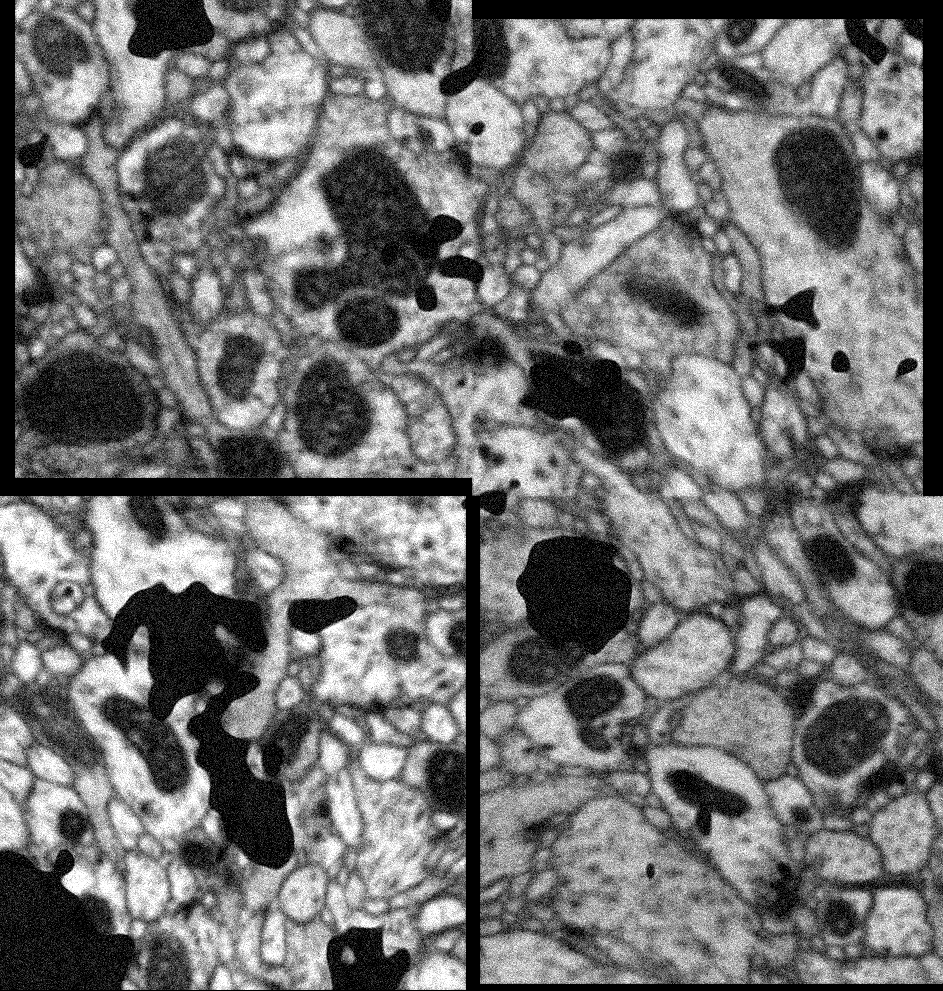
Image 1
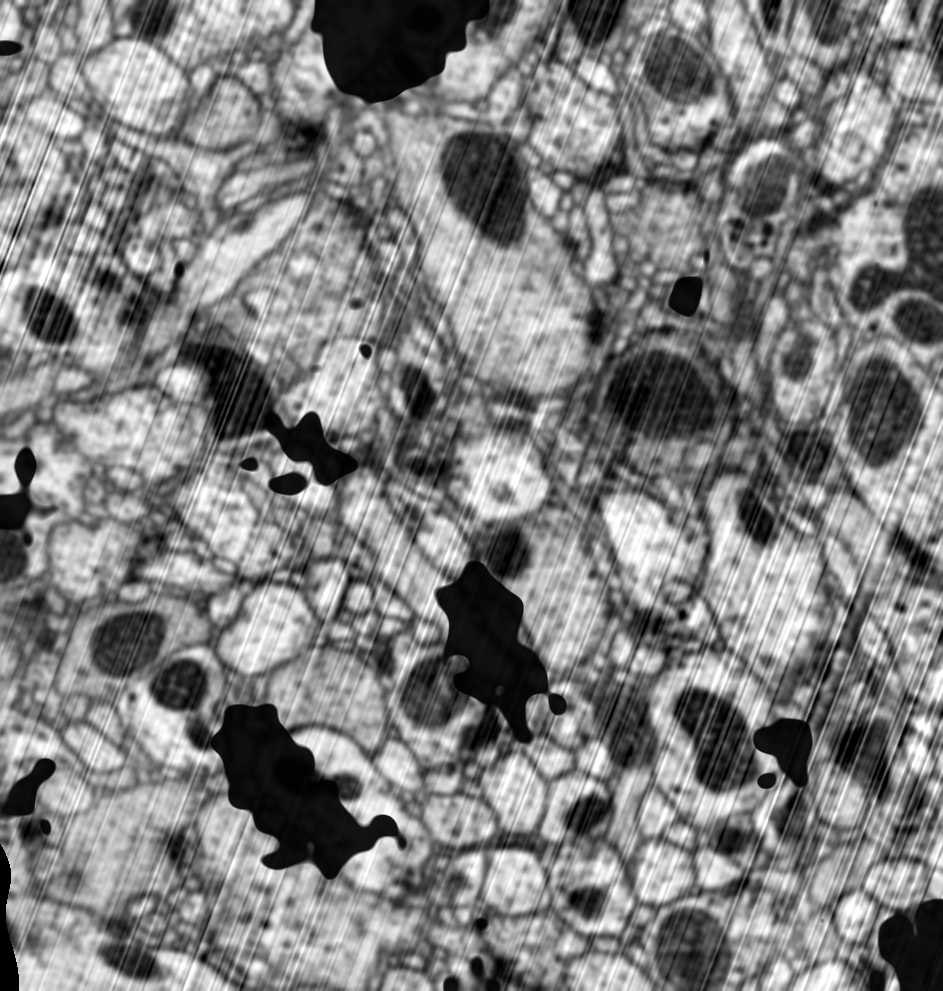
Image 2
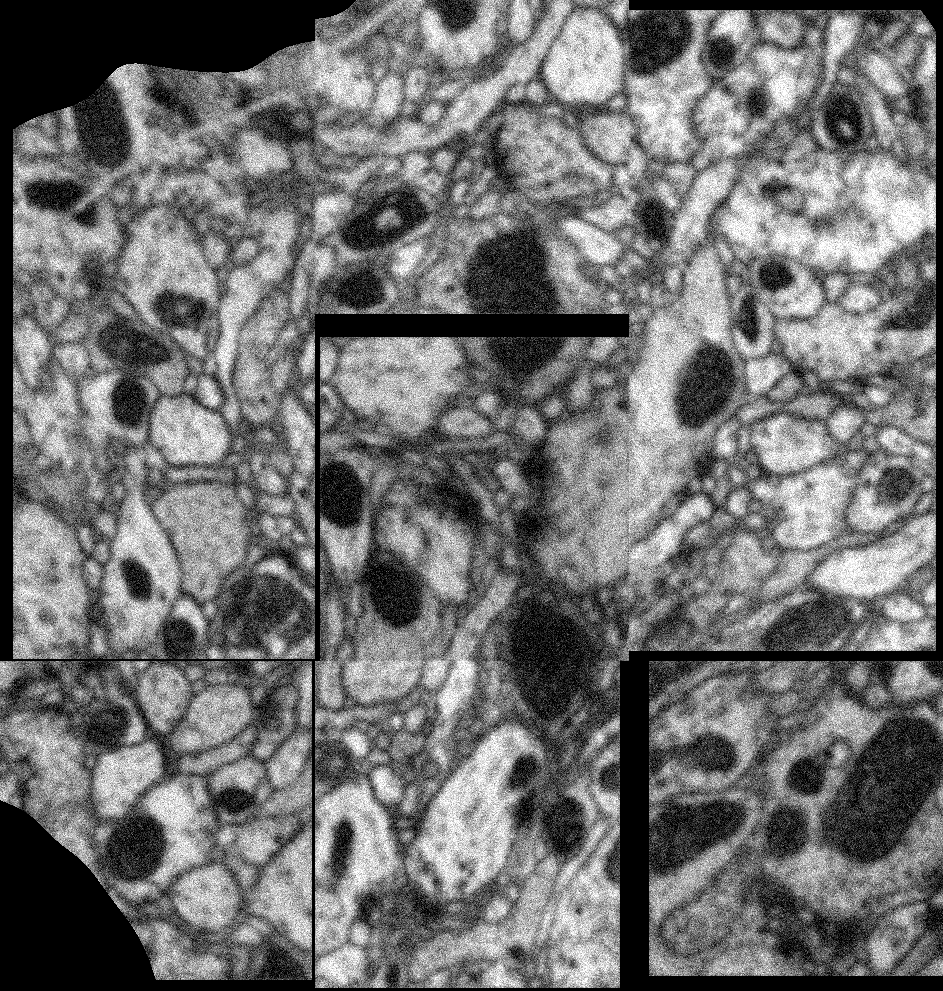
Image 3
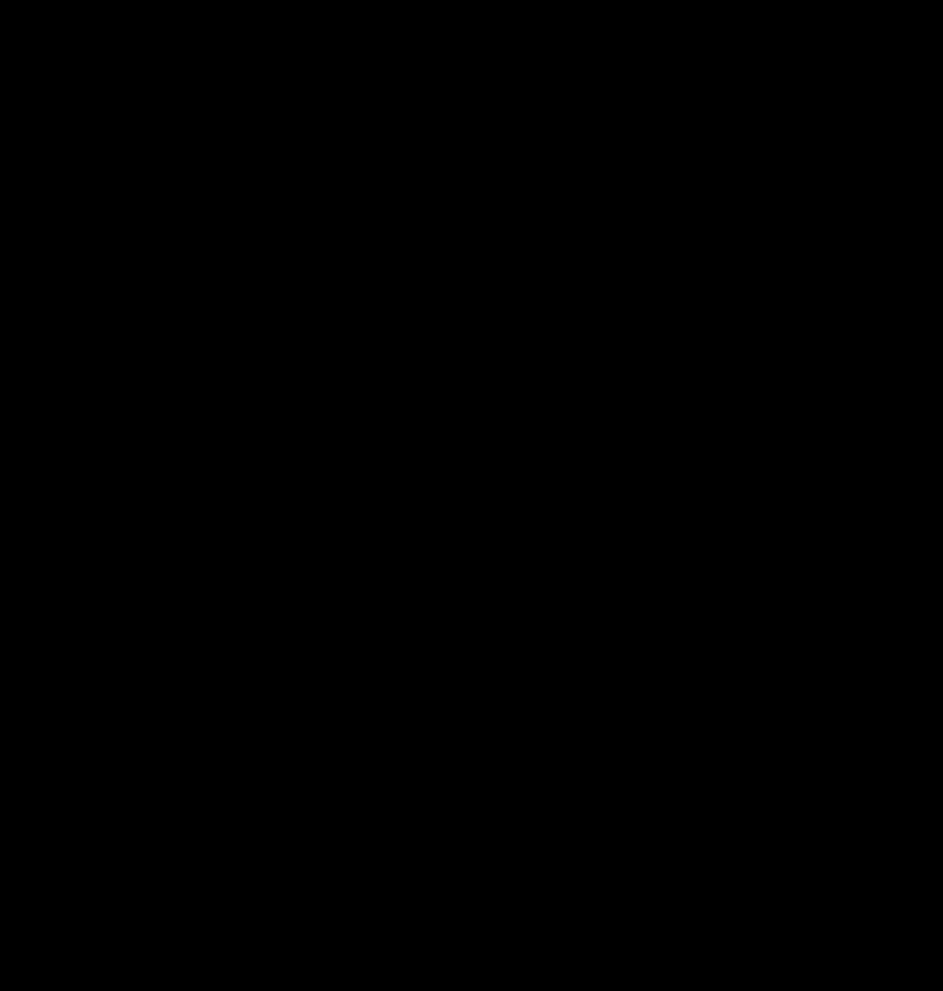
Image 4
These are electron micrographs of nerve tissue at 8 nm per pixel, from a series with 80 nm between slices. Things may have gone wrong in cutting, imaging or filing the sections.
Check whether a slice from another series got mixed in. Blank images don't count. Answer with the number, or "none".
none

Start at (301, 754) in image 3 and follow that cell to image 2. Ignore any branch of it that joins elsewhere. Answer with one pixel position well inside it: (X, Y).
(596, 757)

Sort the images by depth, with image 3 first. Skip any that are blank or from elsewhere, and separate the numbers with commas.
3, 1, 2

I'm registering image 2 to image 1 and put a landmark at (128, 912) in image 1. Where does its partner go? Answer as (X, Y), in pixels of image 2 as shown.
(636, 897)

